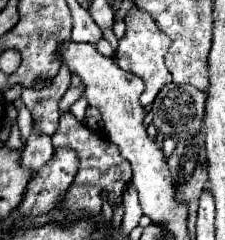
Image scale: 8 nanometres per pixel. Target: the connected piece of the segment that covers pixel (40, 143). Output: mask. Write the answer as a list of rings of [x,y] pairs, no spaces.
[[[32,132],[22,152],[22,168],[30,172],[38,172],[46,162],[50,162],[52,154],[54,154],[54,148],[52,148],[50,136]]]

